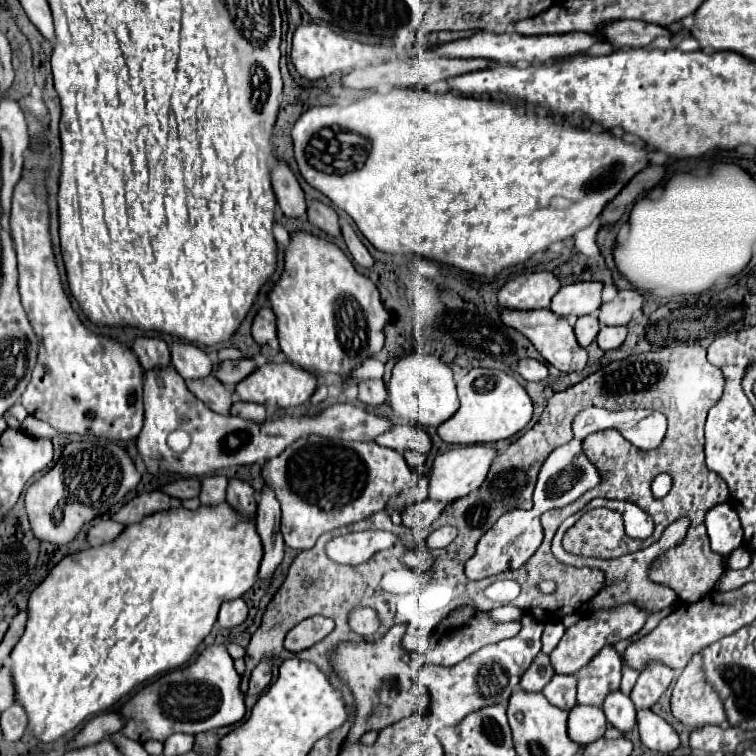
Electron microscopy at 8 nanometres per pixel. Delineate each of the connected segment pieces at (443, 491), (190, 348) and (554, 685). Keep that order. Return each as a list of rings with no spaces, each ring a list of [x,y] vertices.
[[[475,444],[469,448],[451,448],[451,450],[443,452],[441,456],[437,456],[433,460],[433,466],[429,472],[429,496],[427,496],[427,500],[451,504],[451,502],[467,496],[469,492],[477,490],[483,484],[493,458],[495,458],[495,450],[481,446],[481,444]]]
[[[173,342],[173,346],[171,346],[171,362],[173,362],[173,368],[185,380],[207,378],[213,372],[211,358],[203,350],[199,350],[193,344],[187,344],[187,342]]]
[[[553,676],[553,680],[543,688],[543,696],[557,708],[569,712],[575,702],[577,678],[575,676]]]

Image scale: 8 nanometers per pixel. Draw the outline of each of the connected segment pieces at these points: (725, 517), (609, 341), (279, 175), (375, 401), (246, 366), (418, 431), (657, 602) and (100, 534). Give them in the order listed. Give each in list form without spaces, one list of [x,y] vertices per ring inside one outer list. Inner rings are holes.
[[[717,504],[705,512],[705,528],[711,540],[713,552],[719,556],[727,556],[731,550],[743,544],[743,530],[739,524],[739,516],[731,504]]]
[[[603,326],[599,330],[597,344],[605,352],[607,350],[615,350],[615,348],[619,348],[625,342],[625,336],[627,336],[627,328],[625,326]]]
[[[277,162],[271,180],[273,180],[277,204],[283,210],[283,214],[287,218],[301,218],[307,212],[307,202],[291,168],[283,162]]]
[[[371,380],[371,382],[359,384],[359,402],[367,404],[367,406],[381,406],[383,402],[387,402],[385,384],[381,380]]]
[[[241,358],[239,362],[233,360],[233,362],[223,362],[217,370],[217,378],[225,384],[225,386],[235,386],[239,384],[241,380],[245,380],[249,374],[253,374],[253,370],[257,368],[255,360],[251,358]]]
[[[405,424],[405,426],[393,426],[389,432],[383,432],[383,436],[377,436],[375,440],[381,446],[387,446],[397,452],[415,450],[419,454],[427,454],[431,450],[431,440],[427,432],[417,424]]]
[[[595,498],[595,500],[591,500],[585,508],[568,517],[567,520],[559,526],[559,530],[557,530],[555,538],[553,538],[553,554],[555,554],[557,560],[561,560],[561,562],[567,564],[567,566],[575,566],[575,568],[589,566],[589,568],[601,570],[601,572],[605,574],[605,586],[597,592],[597,596],[593,596],[593,600],[587,602],[585,612],[597,612],[597,610],[603,610],[603,608],[617,608],[617,606],[623,606],[623,604],[637,604],[641,610],[647,612],[647,616],[653,616],[653,614],[657,614],[657,612],[661,612],[661,610],[665,610],[665,608],[671,608],[671,606],[679,600],[679,594],[677,594],[673,588],[665,586],[665,584],[653,582],[653,580],[649,578],[649,572],[651,572],[651,566],[653,566],[653,562],[655,562],[657,558],[661,558],[669,548],[675,548],[675,546],[679,546],[679,544],[685,540],[690,524],[689,519],[679,518],[679,520],[673,522],[671,526],[665,530],[665,534],[663,534],[653,546],[647,546],[647,548],[643,548],[643,550],[639,550],[639,552],[635,552],[635,554],[621,556],[621,558],[617,558],[617,560],[579,560],[579,558],[575,558],[575,556],[571,556],[571,554],[567,554],[567,552],[563,550],[561,538],[563,538],[563,534],[567,532],[567,528],[574,525],[585,512],[597,508],[597,506],[615,508],[615,510],[621,512],[621,514],[623,514],[623,510],[629,510],[629,502]]]
[[[95,520],[93,528],[89,530],[87,540],[91,546],[103,546],[103,544],[109,544],[111,540],[115,540],[123,530],[125,530],[125,526],[117,524],[115,520]]]

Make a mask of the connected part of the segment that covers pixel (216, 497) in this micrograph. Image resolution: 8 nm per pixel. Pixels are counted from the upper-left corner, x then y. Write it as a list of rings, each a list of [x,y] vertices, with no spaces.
[[[209,476],[209,478],[203,478],[201,482],[201,504],[205,506],[217,506],[217,504],[223,504],[225,502],[225,488],[227,488],[229,480],[225,476]]]

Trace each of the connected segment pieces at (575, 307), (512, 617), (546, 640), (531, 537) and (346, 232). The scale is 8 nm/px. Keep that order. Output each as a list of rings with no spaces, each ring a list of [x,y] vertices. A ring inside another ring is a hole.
[[[575,282],[561,286],[561,290],[553,296],[551,310],[559,316],[593,314],[601,308],[601,290],[601,282]]]
[[[503,604],[503,606],[491,608],[487,614],[493,622],[515,622],[515,620],[519,620],[519,608],[513,604]]]
[[[557,622],[557,624],[547,624],[545,630],[543,630],[543,648],[541,648],[541,652],[543,652],[543,654],[551,654],[563,634],[565,634],[565,628],[563,628],[561,622]]]
[[[535,508],[531,510],[513,510],[501,516],[479,540],[475,554],[465,564],[465,574],[469,580],[481,580],[487,576],[501,574],[505,570],[517,570],[521,568],[539,548],[543,540],[543,528],[539,524],[539,512]]]
[[[349,224],[343,226],[343,240],[345,240],[345,244],[347,244],[353,260],[359,266],[363,266],[363,268],[371,268],[373,266],[373,258],[371,258],[369,250],[365,248],[365,244],[359,240],[359,236],[355,234],[355,230]]]

